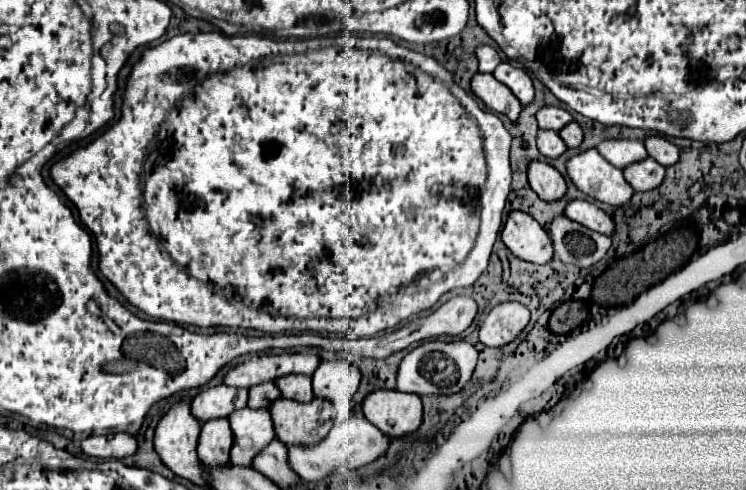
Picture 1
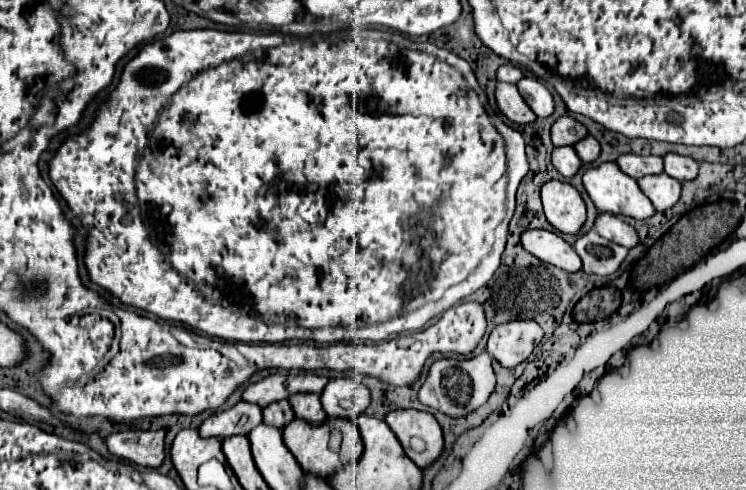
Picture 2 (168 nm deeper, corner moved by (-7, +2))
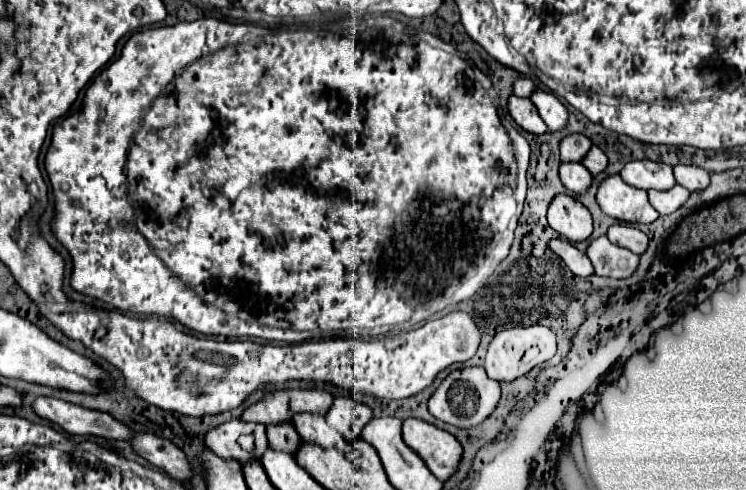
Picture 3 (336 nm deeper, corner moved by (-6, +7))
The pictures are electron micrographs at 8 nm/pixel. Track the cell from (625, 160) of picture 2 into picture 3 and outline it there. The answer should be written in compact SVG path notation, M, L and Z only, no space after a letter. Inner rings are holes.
M632 160L628 162L622 172L622 180L634 188L656 188L656 190L668 190L672 184L676 184L672 176L672 168L662 162L652 162L652 160Z

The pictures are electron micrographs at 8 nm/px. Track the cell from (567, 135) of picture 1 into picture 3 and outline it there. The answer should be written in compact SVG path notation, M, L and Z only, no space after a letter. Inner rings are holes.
M594 144L594 146L588 150L588 154L582 158L582 164L584 164L592 174L598 174L598 172L602 172L602 170L606 168L608 158L606 158L606 154Z

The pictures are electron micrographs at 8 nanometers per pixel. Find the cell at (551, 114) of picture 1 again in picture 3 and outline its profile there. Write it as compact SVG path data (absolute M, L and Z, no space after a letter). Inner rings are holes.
M570 134L564 136L560 142L560 156L562 162L580 162L584 158L584 154L588 152L588 148L592 146L590 138L586 138L584 134Z

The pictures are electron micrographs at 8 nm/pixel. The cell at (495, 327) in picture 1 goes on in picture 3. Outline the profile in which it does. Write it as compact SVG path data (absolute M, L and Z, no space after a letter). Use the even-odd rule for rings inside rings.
M532 324L532 326L516 326L516 328L506 328L502 332L496 332L488 352L486 352L486 360L484 360L484 370L488 372L490 378L494 380L514 380L522 374L526 374L528 370L536 368L538 364L550 360L556 352L556 338L552 334L550 328L540 326L540 324Z

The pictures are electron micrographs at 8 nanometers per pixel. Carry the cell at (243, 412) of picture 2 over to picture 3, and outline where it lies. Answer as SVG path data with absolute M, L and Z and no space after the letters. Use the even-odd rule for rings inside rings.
M232 418L232 420L222 422L216 428L208 430L204 436L204 444L220 458L236 458L240 464L252 456L260 460L260 456L264 454L264 448L268 448L266 426L264 424L250 424L250 422L244 422L242 418ZM242 434L254 436L254 450L252 452L246 452L240 446L238 438Z

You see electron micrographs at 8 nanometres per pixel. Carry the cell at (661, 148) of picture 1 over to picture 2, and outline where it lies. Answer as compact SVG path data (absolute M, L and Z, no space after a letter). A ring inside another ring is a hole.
M677 153L665 155L665 173L681 183L693 181L699 173L699 165L691 157L683 157Z

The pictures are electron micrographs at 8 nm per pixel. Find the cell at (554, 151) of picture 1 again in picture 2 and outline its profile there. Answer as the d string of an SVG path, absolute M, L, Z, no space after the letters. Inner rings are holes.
M555 147L553 165L565 179L569 179L569 177L577 175L577 171L581 167L581 159L577 157L573 147Z

